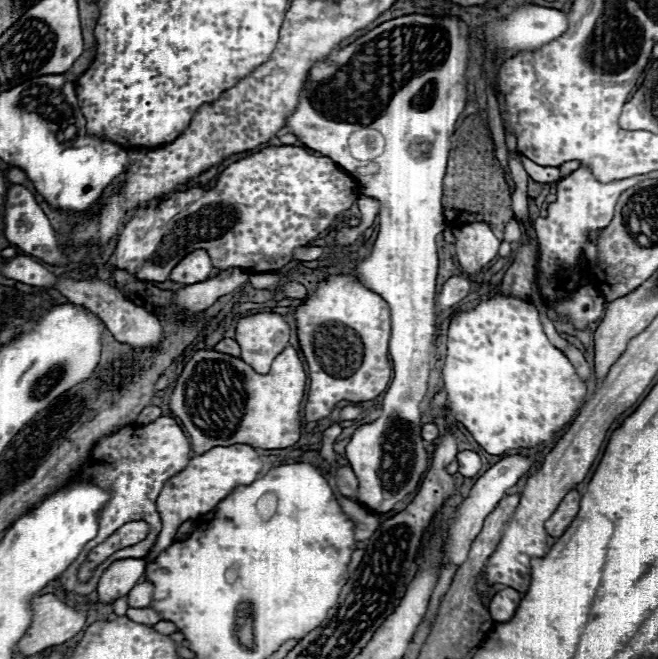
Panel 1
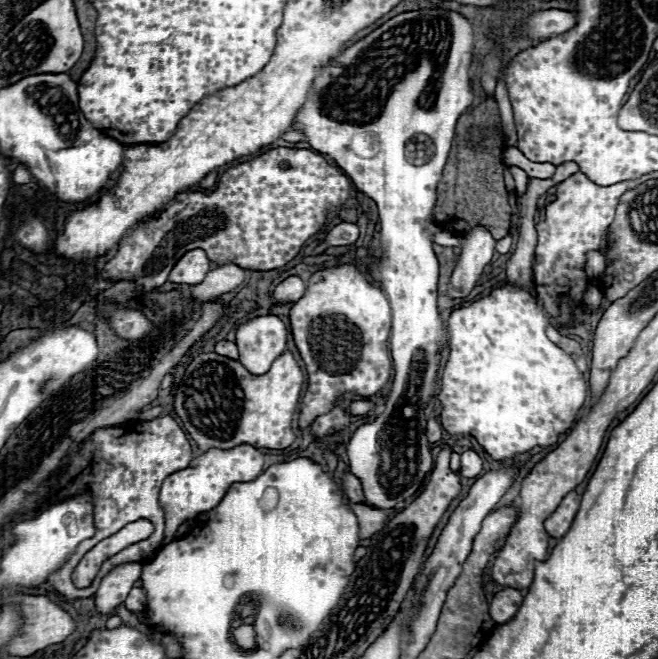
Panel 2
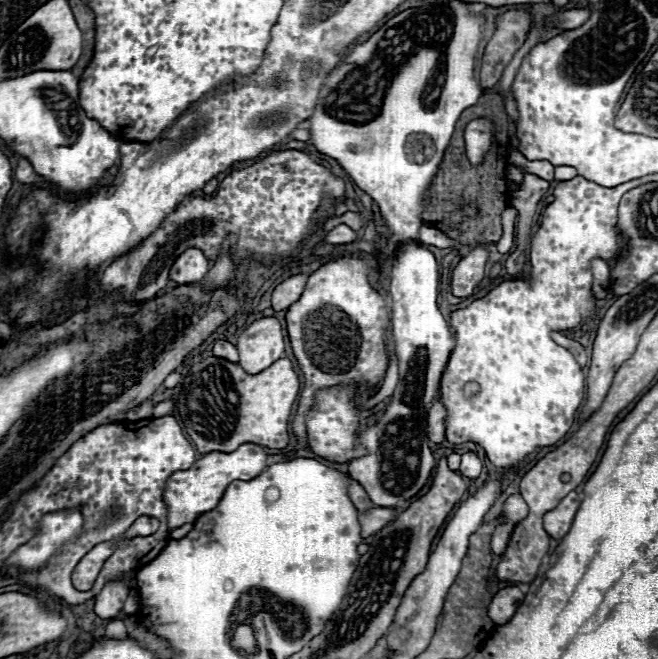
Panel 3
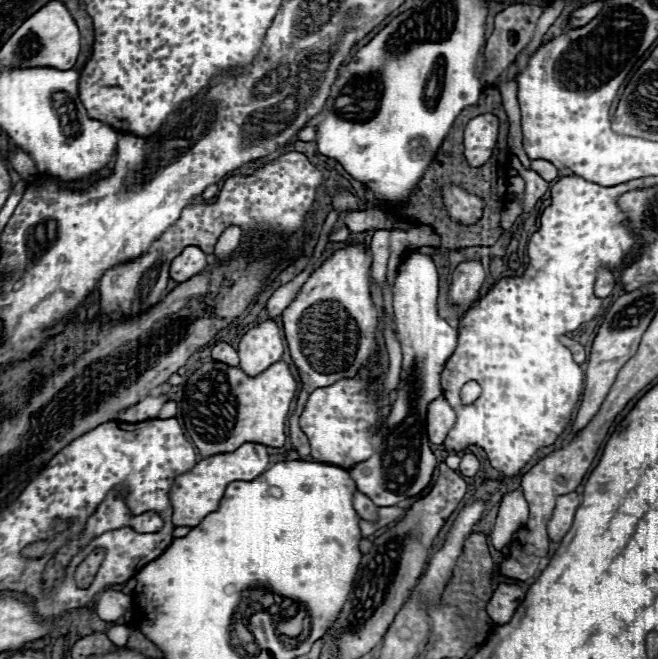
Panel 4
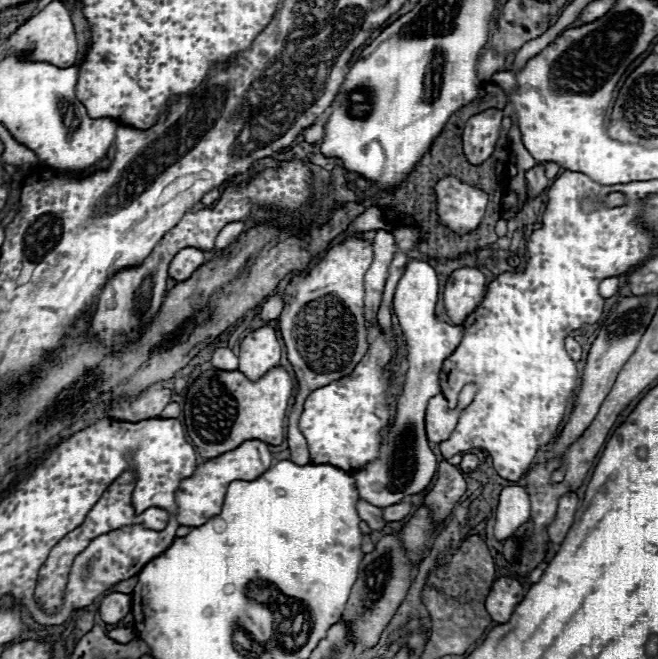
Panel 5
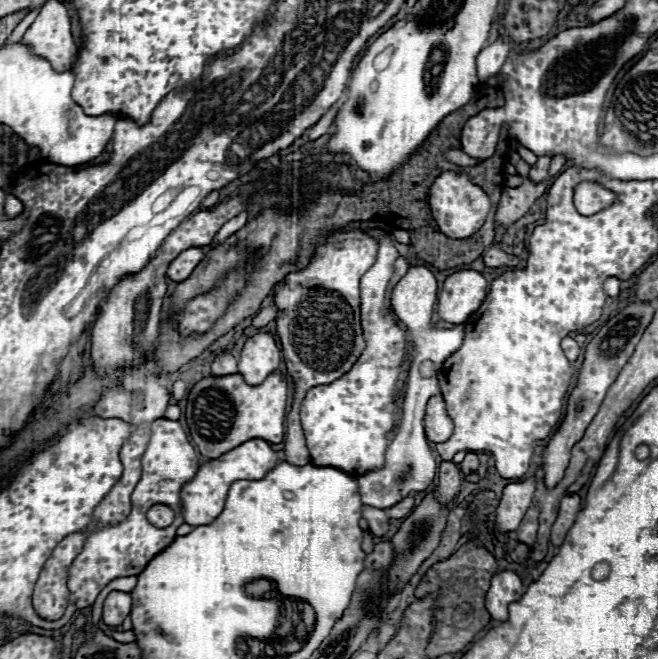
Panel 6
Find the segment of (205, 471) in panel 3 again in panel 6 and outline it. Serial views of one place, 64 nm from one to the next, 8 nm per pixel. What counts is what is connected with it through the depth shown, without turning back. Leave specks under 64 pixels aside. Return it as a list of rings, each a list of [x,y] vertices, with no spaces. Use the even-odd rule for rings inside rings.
[[[248,440],[234,448],[232,452],[226,452],[220,458],[214,458],[200,466],[196,476],[182,486],[180,500],[182,500],[182,518],[190,526],[202,526],[210,524],[224,508],[224,500],[228,494],[228,488],[236,480],[260,480],[264,478],[274,466],[278,464],[276,452],[270,448],[264,440]]]

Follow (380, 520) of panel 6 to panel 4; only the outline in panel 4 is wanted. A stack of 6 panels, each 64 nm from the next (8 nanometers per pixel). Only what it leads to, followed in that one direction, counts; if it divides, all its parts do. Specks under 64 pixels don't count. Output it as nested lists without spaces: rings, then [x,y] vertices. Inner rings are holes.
[[[354,490],[354,508],[360,514],[360,518],[364,518],[364,520],[376,520],[378,506],[372,504],[372,500],[368,496],[364,496],[362,492],[358,492],[358,490]]]

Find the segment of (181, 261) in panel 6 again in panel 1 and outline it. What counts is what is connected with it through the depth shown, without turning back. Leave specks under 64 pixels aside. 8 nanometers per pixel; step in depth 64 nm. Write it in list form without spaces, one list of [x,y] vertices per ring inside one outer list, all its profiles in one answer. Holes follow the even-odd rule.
[[[196,250],[196,252],[190,252],[170,274],[170,278],[174,282],[180,282],[180,284],[196,284],[196,282],[204,282],[210,278],[212,274],[212,262],[210,262],[210,256],[208,252],[204,250]]]

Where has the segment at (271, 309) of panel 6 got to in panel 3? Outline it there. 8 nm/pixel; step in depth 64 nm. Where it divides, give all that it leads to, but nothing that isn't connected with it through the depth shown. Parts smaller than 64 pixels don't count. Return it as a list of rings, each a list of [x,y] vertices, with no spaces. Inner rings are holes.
[[[302,274],[290,276],[288,280],[280,282],[272,292],[272,310],[290,308],[302,296],[304,286],[306,286],[306,276]]]

